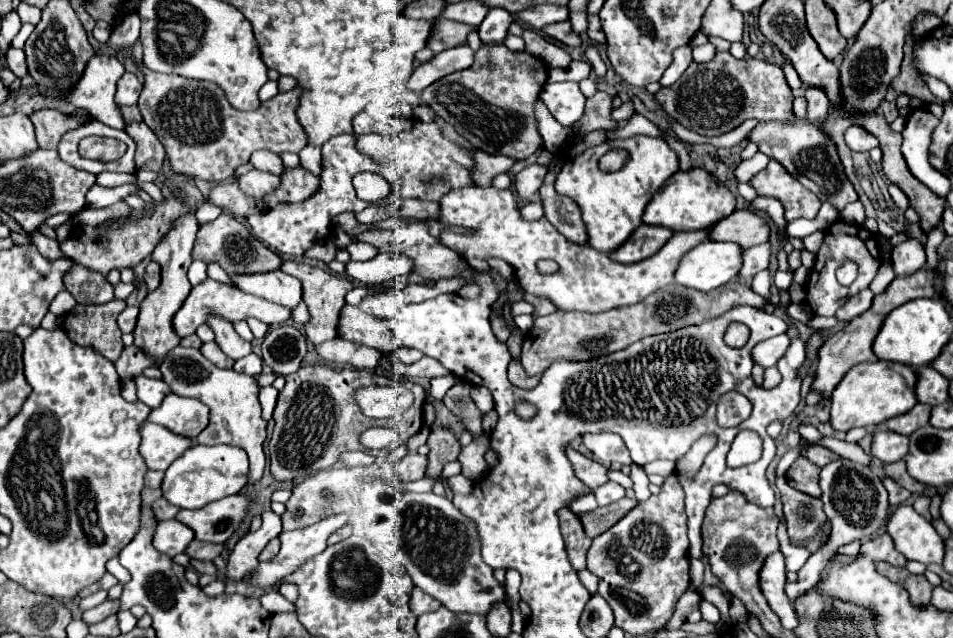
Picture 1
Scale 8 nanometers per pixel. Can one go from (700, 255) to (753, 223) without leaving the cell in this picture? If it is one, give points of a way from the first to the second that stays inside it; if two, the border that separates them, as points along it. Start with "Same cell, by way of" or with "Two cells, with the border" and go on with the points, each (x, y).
Two cells, with the border (710, 239), (719, 242), (736, 242), (737, 244), (740, 244), (741, 248), (744, 248), (744, 250)

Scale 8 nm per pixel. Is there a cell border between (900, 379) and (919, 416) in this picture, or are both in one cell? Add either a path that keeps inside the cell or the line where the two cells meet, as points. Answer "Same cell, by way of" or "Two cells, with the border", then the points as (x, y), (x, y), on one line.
Two cells, with the border (883, 426), (887, 420), (901, 414), (906, 414), (918, 403)

